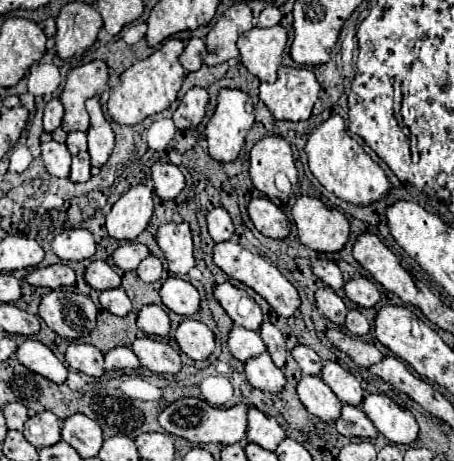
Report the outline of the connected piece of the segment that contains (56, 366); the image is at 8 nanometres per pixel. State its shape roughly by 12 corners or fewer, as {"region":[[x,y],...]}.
{"region":[[25,339],[17,359],[53,383],[65,383],[67,367],[37,339]]}

